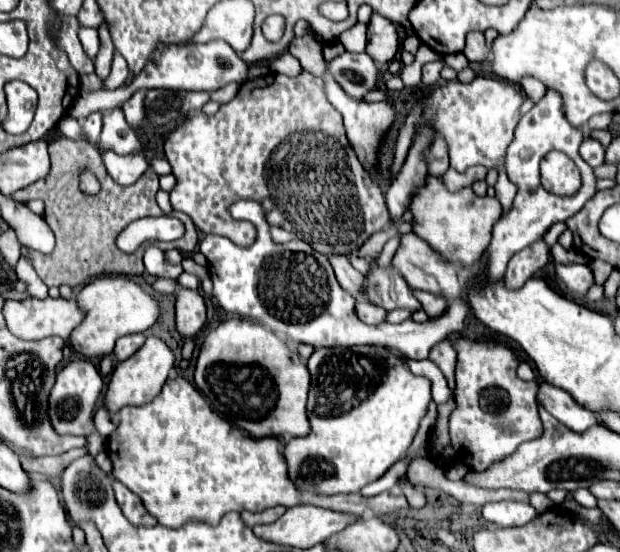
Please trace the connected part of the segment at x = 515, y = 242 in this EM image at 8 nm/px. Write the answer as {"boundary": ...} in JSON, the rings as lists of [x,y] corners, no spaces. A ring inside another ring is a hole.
{"boundary":[[[548,90],[546,96],[540,100],[540,104],[536,104],[528,114],[522,116],[522,120],[516,128],[514,140],[508,146],[508,154],[506,154],[506,172],[508,172],[510,180],[518,186],[518,192],[516,192],[516,198],[514,198],[514,204],[512,204],[510,212],[502,214],[500,220],[494,224],[492,242],[484,252],[486,262],[488,262],[486,272],[488,272],[488,276],[492,276],[490,280],[500,280],[504,276],[506,264],[512,258],[514,252],[526,248],[528,244],[532,244],[534,240],[544,236],[544,232],[552,224],[566,222],[570,216],[580,212],[580,208],[596,194],[594,170],[578,154],[580,136],[582,136],[582,130],[568,124],[566,116],[564,116],[564,110],[562,110],[560,94],[556,90]],[[550,150],[564,152],[578,166],[582,186],[576,194],[556,196],[542,186],[542,182],[540,182],[540,158],[542,158],[542,154],[548,154]]]}

